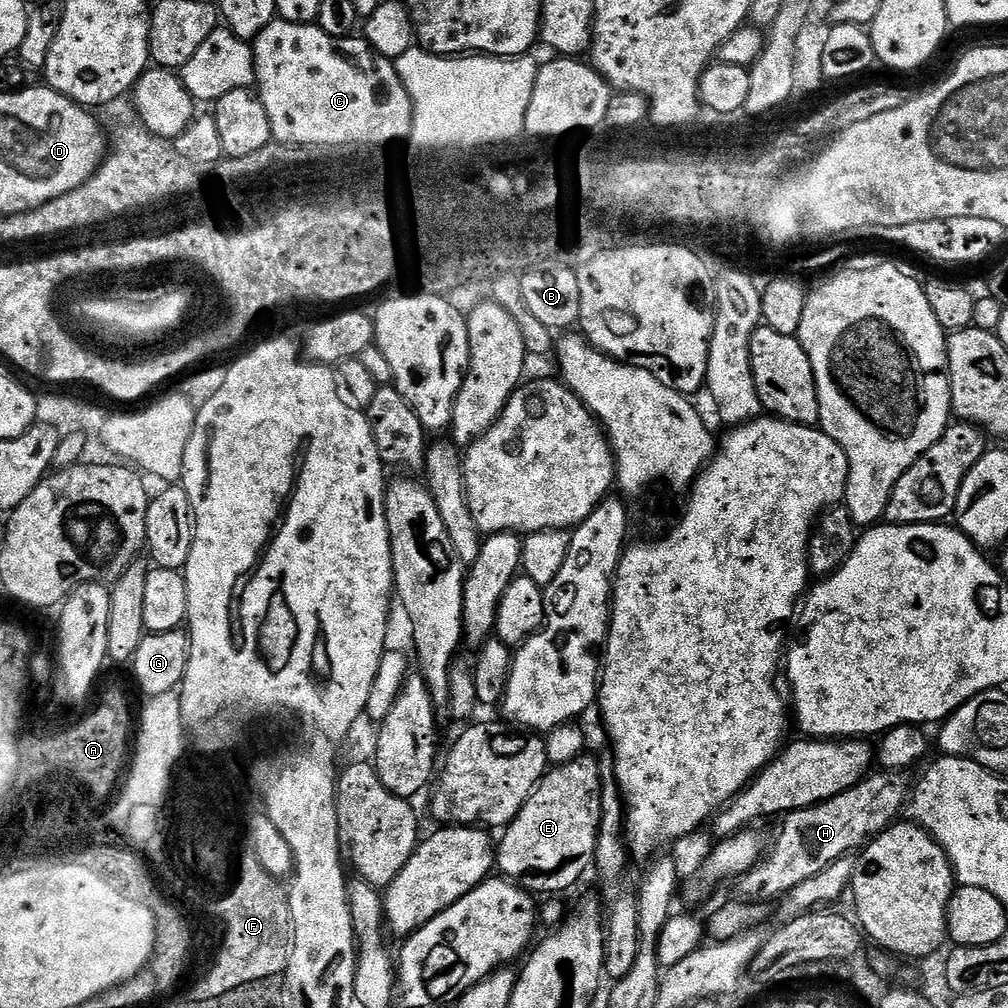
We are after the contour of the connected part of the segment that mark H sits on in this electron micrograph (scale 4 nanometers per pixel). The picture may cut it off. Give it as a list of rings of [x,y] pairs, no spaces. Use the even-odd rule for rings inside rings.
[[[880,770],[877,773],[877,776],[865,776],[850,790],[823,800],[813,808],[800,808],[797,812],[787,813],[776,841],[773,844],[771,841],[760,863],[735,881],[734,887],[740,895],[737,897],[744,902],[779,901],[790,890],[794,890],[794,886],[802,886],[806,878],[814,878],[814,874],[826,870],[826,866],[835,860],[852,856],[857,850],[863,849],[873,836],[879,836],[899,817],[896,816],[899,812],[905,811],[910,784],[900,777],[903,775],[899,771]]]

